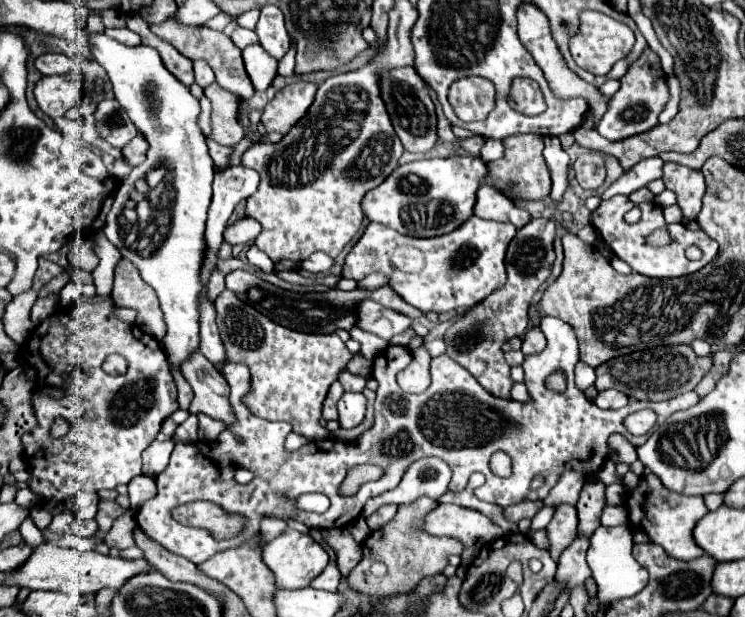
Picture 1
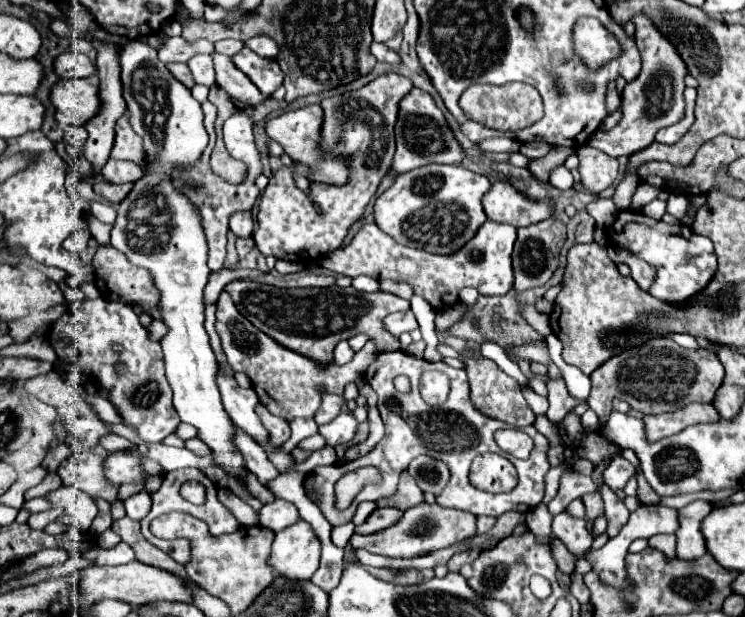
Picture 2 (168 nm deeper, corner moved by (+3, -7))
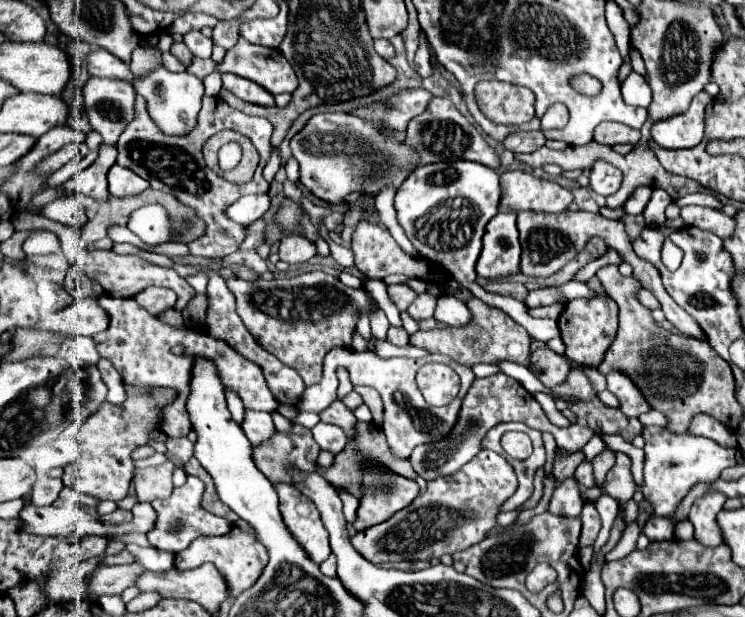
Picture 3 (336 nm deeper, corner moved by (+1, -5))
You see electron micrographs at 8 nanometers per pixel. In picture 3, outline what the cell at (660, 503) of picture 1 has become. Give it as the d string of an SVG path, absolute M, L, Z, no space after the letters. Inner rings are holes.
M708 493L692 505L688 521L694 525L694 539L700 541L700 545L722 545L722 533L718 529L716 515L718 511L722 511L724 501L726 497L722 493Z

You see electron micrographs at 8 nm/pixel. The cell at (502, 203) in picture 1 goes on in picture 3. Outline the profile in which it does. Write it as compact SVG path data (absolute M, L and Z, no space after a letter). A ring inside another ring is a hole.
M506 171L500 175L502 199L500 211L534 211L534 213L560 213L574 201L572 191L554 181L538 179L524 171Z

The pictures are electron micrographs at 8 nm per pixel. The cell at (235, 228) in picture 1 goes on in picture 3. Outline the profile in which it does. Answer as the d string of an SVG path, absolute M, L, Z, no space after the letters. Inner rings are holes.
M246 195L246 197L240 197L236 203L232 203L226 209L226 215L232 221L248 227L256 219L260 219L266 213L268 207L270 207L270 197L268 195Z

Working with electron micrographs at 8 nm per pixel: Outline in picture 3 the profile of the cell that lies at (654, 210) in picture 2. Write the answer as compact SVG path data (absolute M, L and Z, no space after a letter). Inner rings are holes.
M696 193L696 195L686 195L686 197L682 197L682 199L676 199L674 201L674 205L678 205L678 207L684 207L684 205L704 205L704 207L712 207L712 209L720 209L722 207L722 203L714 197L714 195L710 195L710 193Z

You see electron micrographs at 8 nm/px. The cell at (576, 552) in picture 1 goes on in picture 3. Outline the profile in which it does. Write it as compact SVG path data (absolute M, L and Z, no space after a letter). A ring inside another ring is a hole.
M564 479L554 489L554 495L550 499L548 511L560 517L580 517L584 503L580 499L580 487L574 479Z

